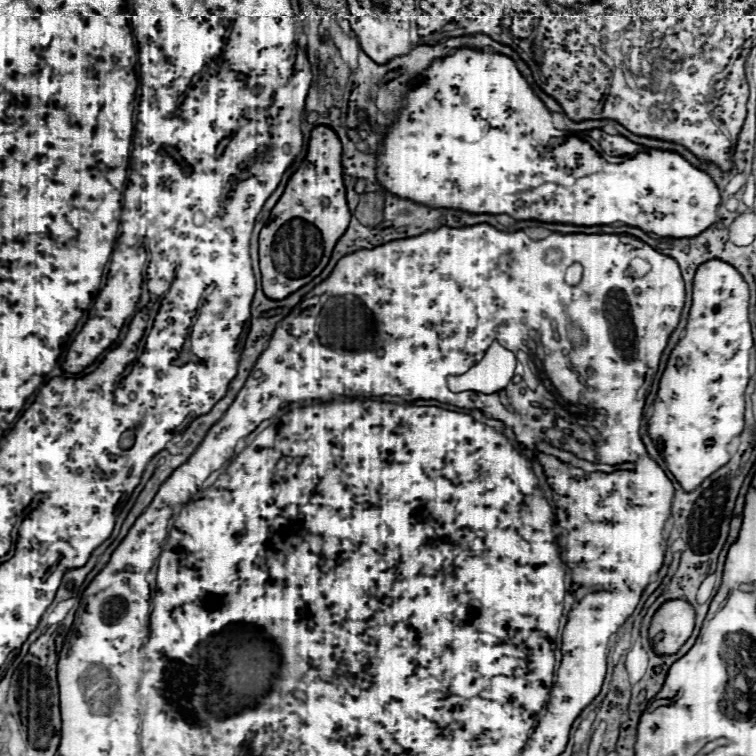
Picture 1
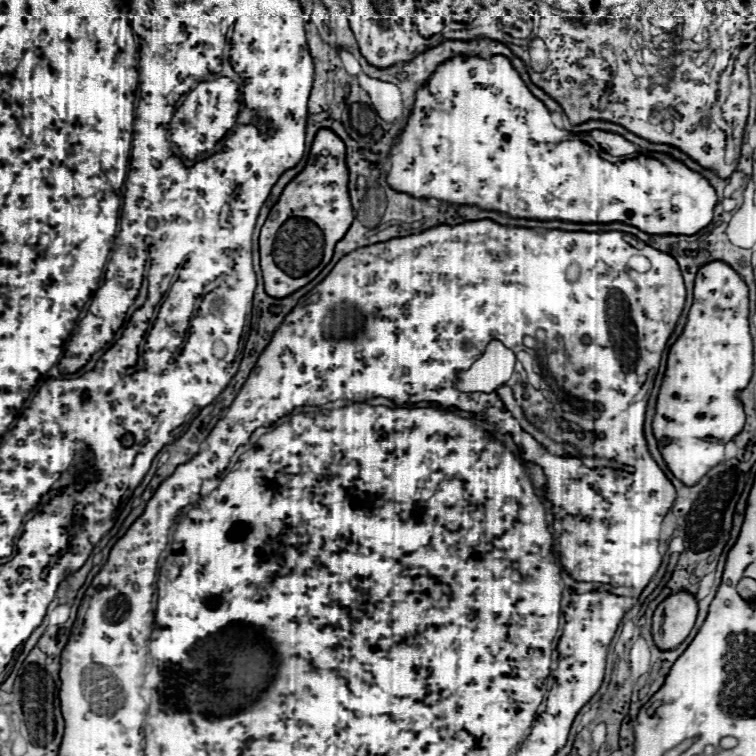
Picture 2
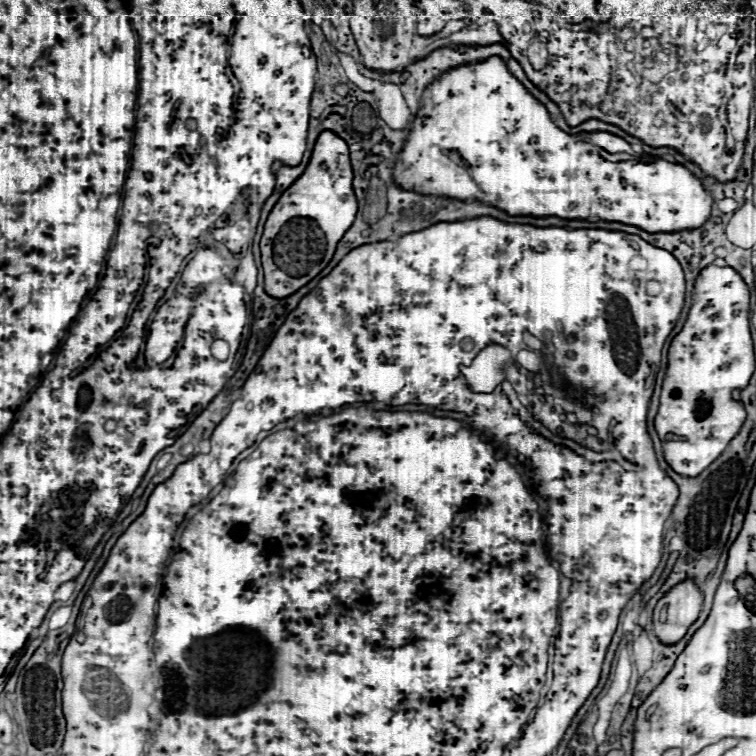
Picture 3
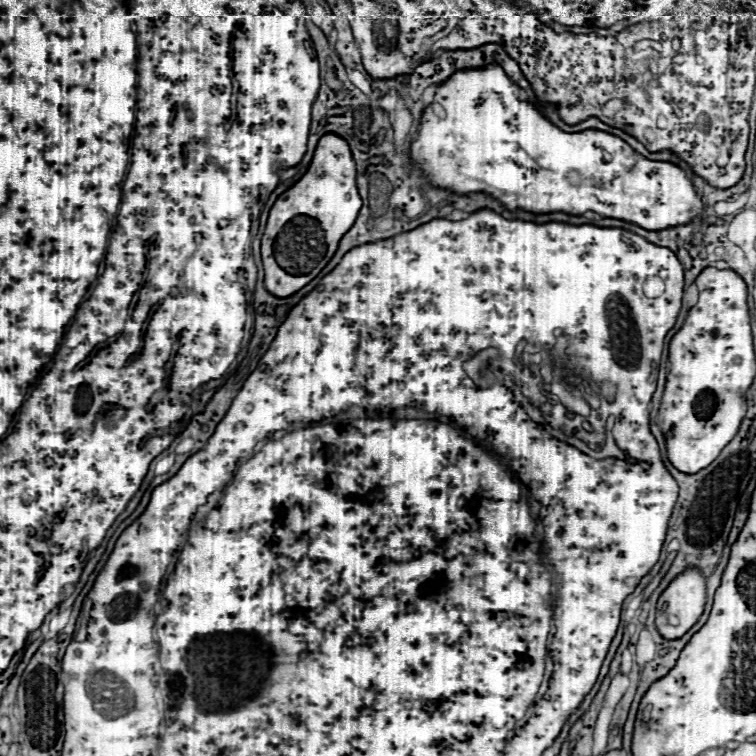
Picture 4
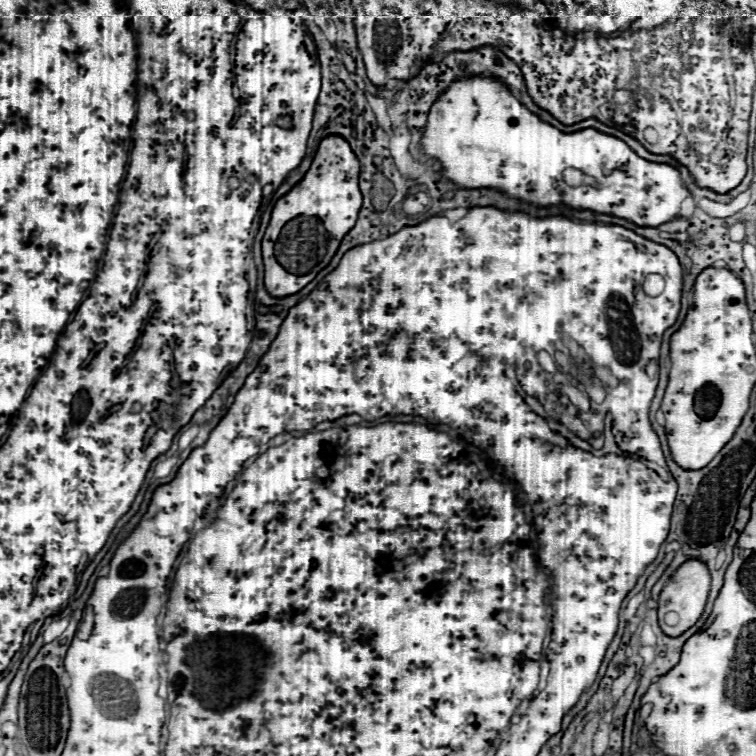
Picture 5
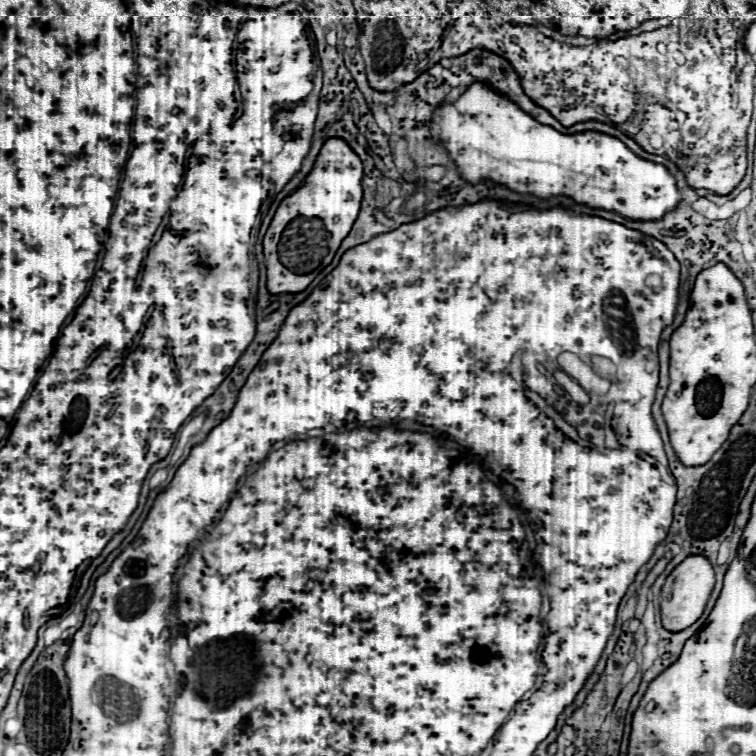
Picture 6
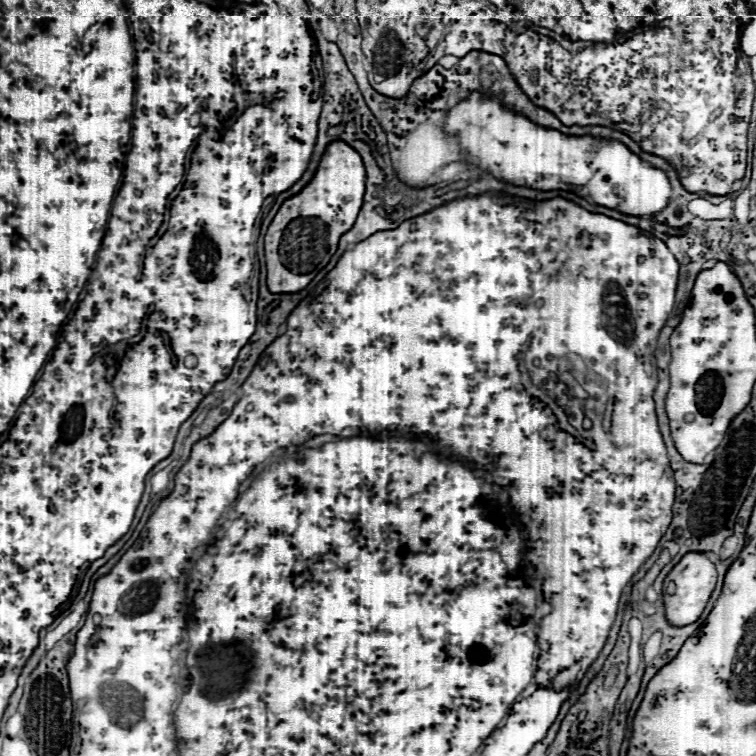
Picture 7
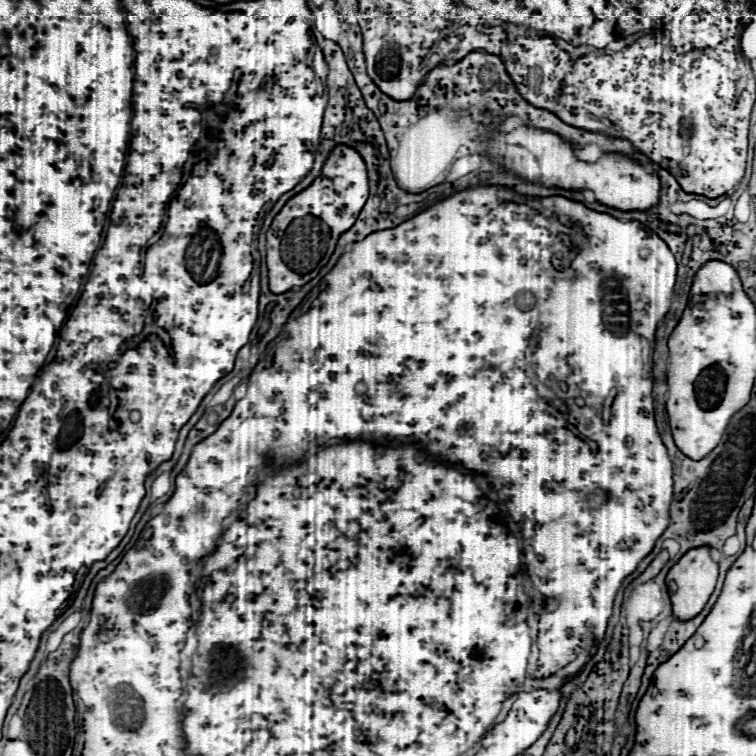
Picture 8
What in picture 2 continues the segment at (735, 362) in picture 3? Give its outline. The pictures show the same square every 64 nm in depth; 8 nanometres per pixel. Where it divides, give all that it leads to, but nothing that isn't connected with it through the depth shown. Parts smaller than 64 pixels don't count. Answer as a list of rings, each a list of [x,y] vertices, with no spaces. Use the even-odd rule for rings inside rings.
[[[714,260],[712,264],[706,264],[704,268],[700,268],[700,272],[696,274],[696,284],[694,284],[694,304],[690,308],[690,314],[688,314],[688,322],[684,326],[684,332],[682,336],[672,344],[670,352],[668,352],[668,366],[666,366],[666,374],[664,374],[664,380],[662,380],[662,386],[660,386],[660,394],[658,394],[658,404],[656,404],[656,416],[652,420],[652,430],[654,430],[654,436],[658,440],[668,440],[668,444],[664,446],[664,442],[660,442],[660,452],[662,452],[662,458],[664,462],[668,464],[670,472],[682,480],[684,484],[692,486],[692,484],[698,484],[700,482],[700,476],[704,476],[704,472],[708,472],[708,468],[714,468],[716,464],[720,464],[720,460],[724,460],[724,444],[730,442],[736,434],[740,434],[740,430],[744,428],[744,410],[742,410],[742,402],[740,402],[740,392],[748,386],[750,382],[750,376],[752,376],[752,336],[750,336],[749,325],[749,288],[746,286],[746,282],[740,278],[740,274],[736,270],[732,270],[728,264],[720,262],[720,260]]]

